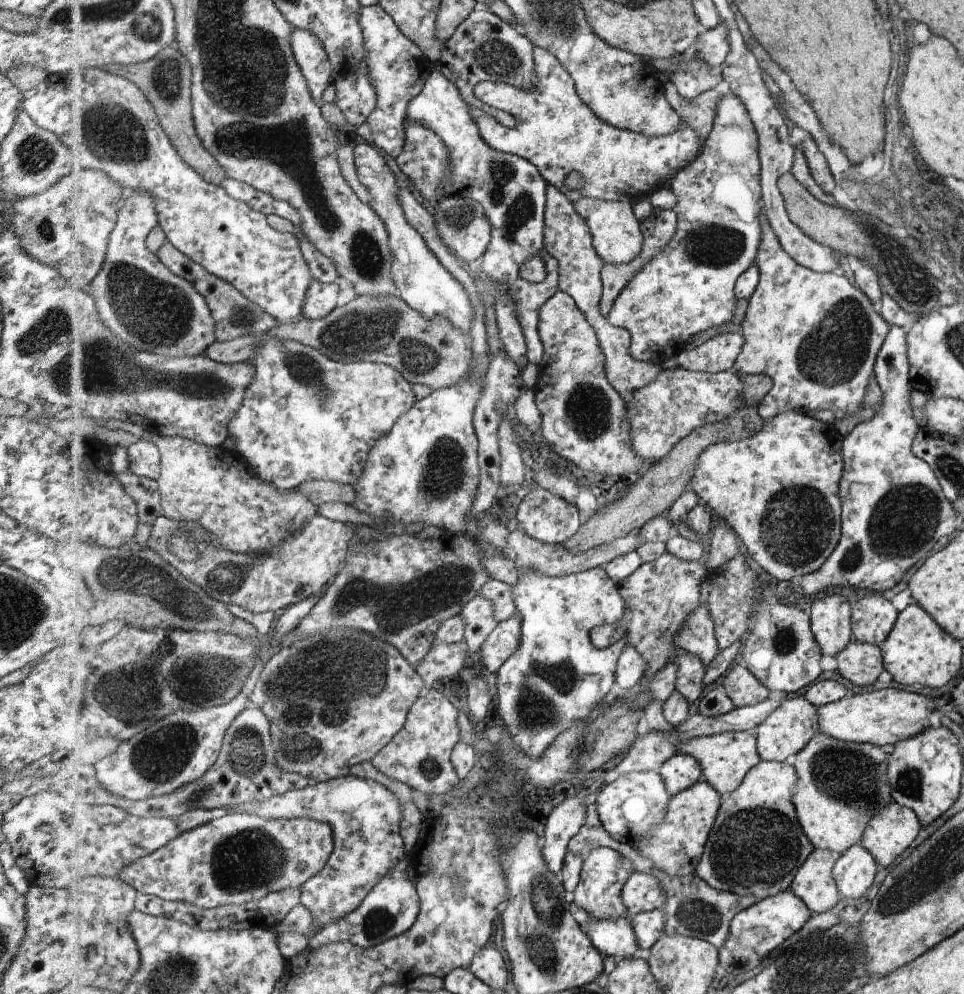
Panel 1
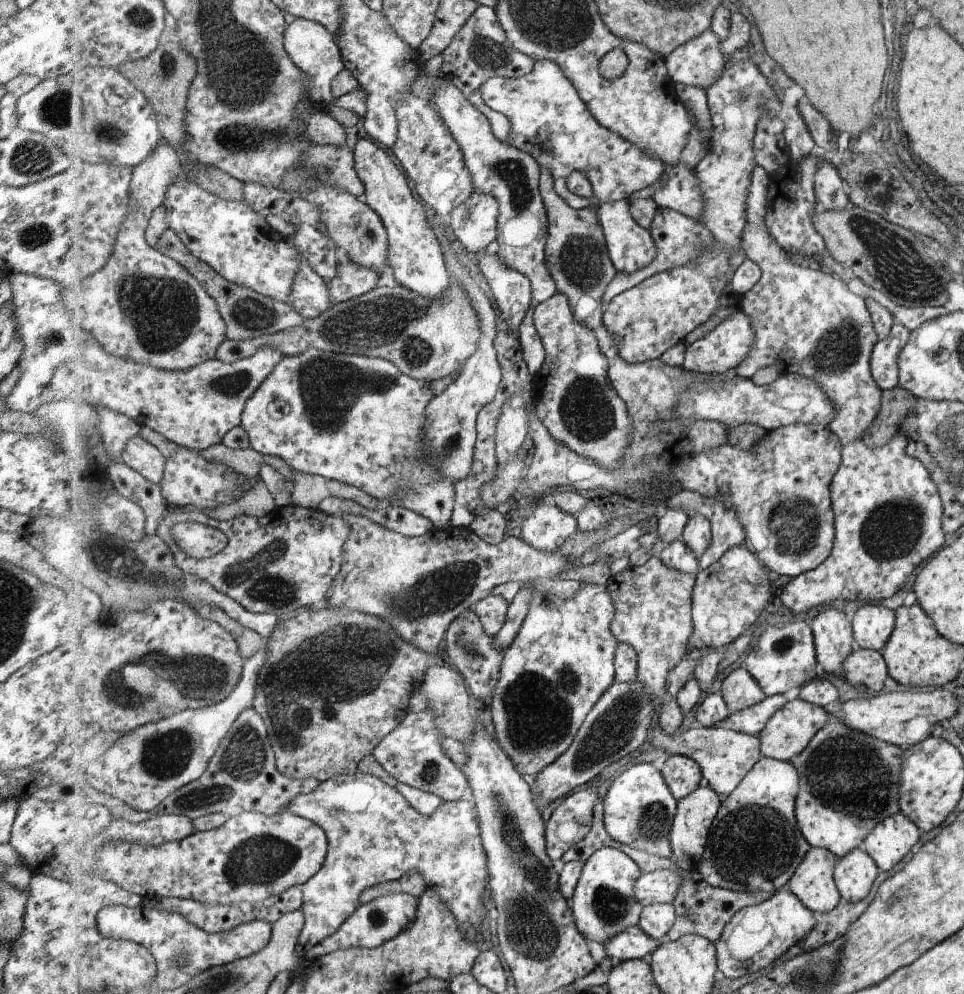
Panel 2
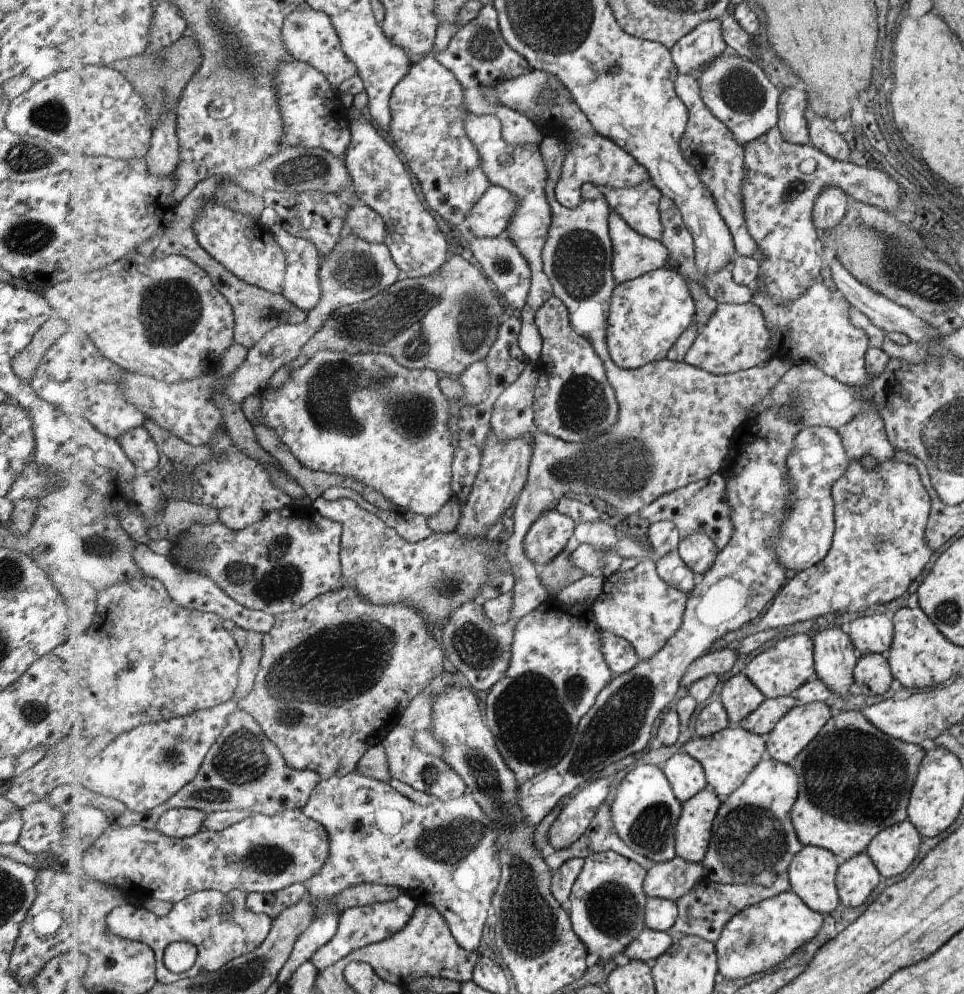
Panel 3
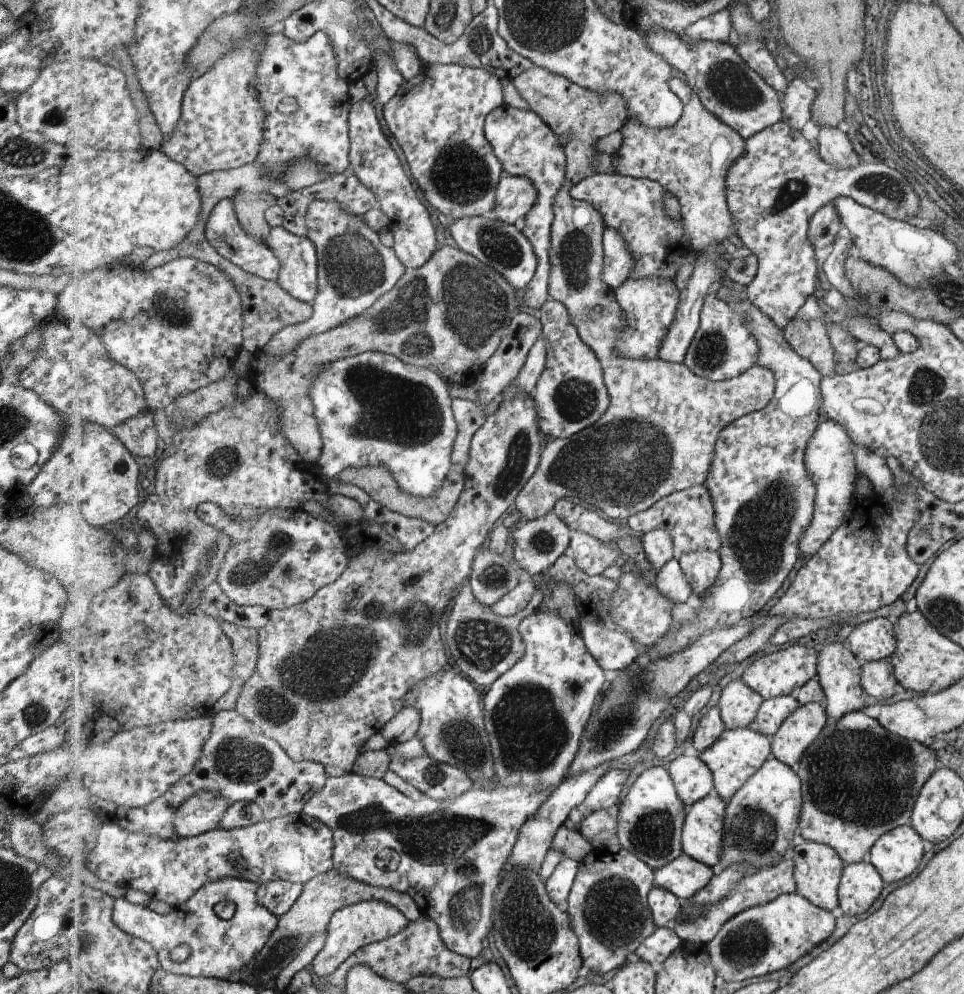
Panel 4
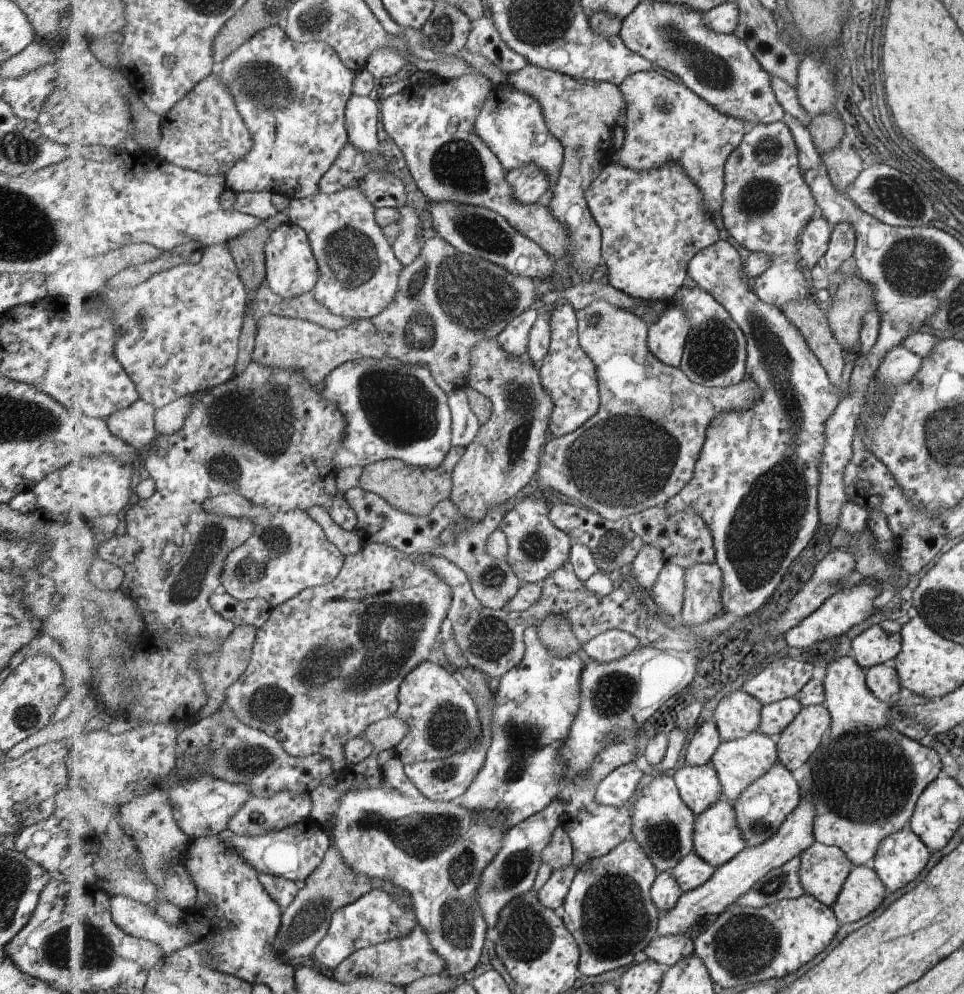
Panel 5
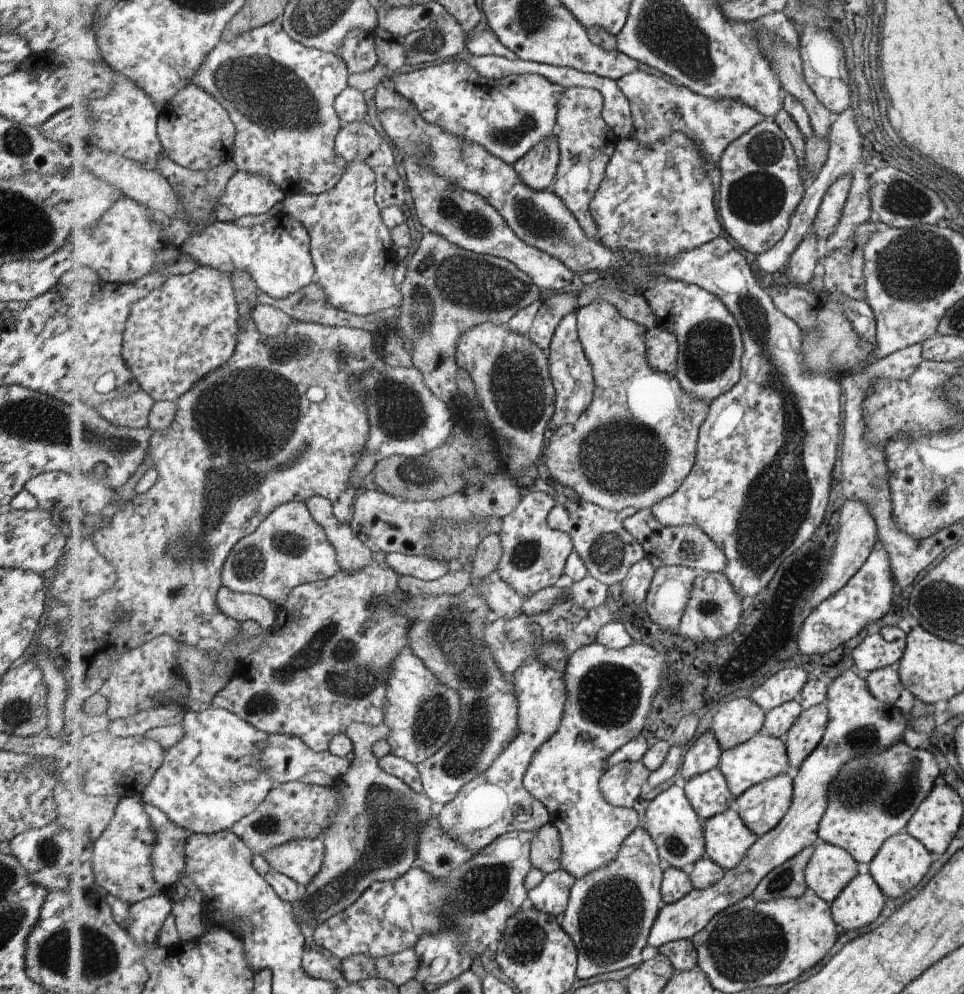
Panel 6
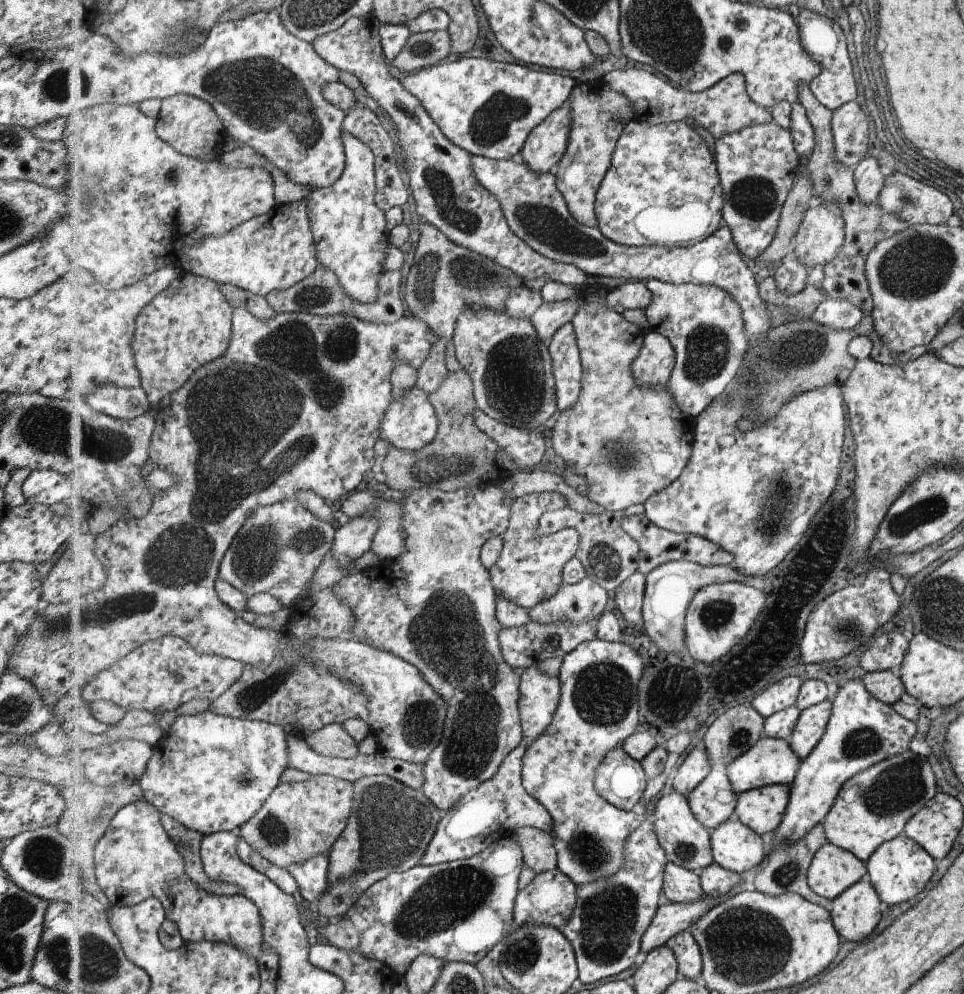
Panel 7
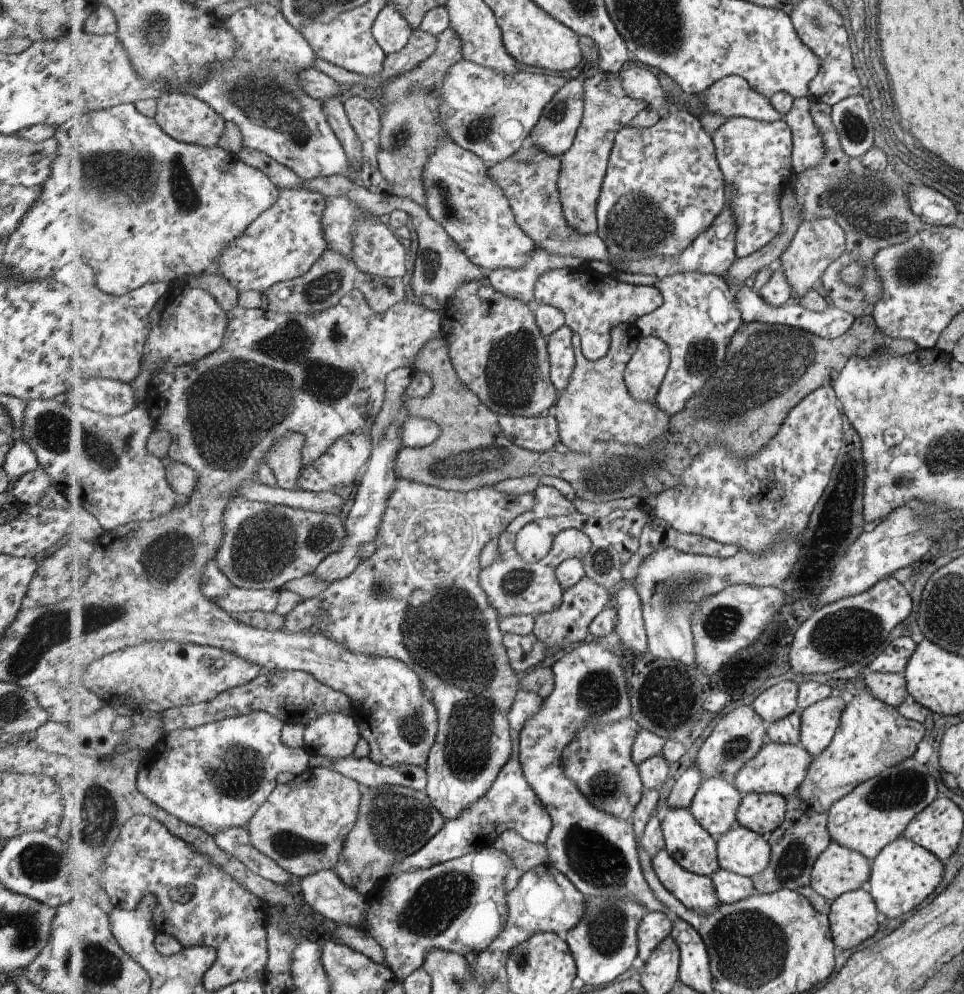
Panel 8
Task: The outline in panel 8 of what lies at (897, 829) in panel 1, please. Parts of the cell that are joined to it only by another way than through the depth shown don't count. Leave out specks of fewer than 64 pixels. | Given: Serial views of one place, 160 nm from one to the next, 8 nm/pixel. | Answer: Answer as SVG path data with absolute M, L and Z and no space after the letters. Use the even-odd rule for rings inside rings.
M905 836L899 837L883 848L872 864L871 878L867 887L875 899L881 917L885 918L897 918L901 914L911 912L935 890L943 874L943 866L934 853Z

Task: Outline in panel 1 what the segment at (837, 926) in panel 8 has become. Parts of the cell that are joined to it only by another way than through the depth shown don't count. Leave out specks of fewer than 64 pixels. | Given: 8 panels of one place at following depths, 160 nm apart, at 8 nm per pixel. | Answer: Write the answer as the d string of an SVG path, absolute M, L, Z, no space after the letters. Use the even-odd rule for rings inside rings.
M861 843L840 856L834 867L835 883L842 896L861 898L875 882L878 861Z

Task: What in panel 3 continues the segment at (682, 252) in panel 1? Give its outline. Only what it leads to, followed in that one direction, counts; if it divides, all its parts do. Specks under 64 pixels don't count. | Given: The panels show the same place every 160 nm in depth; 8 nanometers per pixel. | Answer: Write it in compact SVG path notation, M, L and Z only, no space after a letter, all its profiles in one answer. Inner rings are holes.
M721 54L702 70L701 95L707 107L733 132L735 140L746 146L769 130L778 127L780 116L779 88L769 78L759 61L746 57ZM661 268L640 278L618 284L611 300L611 311L607 326L607 342L611 352L611 358L615 364L623 369L637 369L644 365L650 365L668 359L668 353L675 346L687 328L695 321L697 306L691 298L689 284L685 282L681 273Z

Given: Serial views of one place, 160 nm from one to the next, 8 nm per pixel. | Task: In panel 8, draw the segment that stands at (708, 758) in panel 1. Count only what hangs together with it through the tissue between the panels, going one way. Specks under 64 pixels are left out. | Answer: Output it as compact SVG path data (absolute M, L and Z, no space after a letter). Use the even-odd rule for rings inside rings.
M768 740L759 754L746 762L732 781L745 795L747 793L775 793L787 799L800 790L815 759L816 757L801 744L784 745Z

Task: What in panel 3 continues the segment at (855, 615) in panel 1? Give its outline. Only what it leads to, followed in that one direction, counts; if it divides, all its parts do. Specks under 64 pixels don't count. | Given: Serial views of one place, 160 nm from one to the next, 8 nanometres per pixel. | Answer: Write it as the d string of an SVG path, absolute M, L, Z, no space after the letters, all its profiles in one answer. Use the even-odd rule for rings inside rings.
M885 614L857 618L850 623L850 636L860 656L887 655L893 646L894 635L894 620L889 620Z

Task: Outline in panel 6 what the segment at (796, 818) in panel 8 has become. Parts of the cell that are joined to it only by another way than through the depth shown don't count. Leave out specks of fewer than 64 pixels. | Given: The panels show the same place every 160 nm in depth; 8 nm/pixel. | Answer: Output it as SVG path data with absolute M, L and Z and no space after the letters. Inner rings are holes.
M816 845L807 847L785 864L774 868L758 884L753 896L758 901L805 896L809 892L806 868L815 854L815 849Z

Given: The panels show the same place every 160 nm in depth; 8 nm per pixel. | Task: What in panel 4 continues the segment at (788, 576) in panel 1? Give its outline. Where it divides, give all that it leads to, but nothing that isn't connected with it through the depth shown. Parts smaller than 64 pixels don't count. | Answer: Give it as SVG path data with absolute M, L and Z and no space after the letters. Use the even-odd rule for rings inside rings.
M825 418L815 431L806 450L806 467L815 481L817 498L814 522L806 528L801 546L801 557L816 555L821 547L838 531L855 497L855 482L860 473L854 451L854 441L844 424Z

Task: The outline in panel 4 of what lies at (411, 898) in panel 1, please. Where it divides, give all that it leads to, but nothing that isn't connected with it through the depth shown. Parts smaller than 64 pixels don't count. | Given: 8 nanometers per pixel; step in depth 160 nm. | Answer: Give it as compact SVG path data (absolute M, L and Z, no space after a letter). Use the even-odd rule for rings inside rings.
M382 900L361 901L338 910L331 919L325 946L313 959L311 968L322 977L333 974L343 961L368 944L391 938L409 926L410 920L392 904Z

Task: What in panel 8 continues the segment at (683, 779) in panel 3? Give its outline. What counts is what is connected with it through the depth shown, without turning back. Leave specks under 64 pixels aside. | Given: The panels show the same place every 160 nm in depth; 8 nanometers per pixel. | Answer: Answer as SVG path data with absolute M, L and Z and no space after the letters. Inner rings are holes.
M707 779L701 783L690 811L711 836L721 838L738 824L738 810L744 797L741 793L732 780Z

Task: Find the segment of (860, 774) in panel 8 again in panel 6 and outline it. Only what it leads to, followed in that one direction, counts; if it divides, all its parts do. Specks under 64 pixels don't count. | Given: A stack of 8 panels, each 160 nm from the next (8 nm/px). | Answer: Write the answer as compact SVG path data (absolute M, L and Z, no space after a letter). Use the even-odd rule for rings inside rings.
M855 667L832 681L828 687L827 705L830 708L830 722L826 735L800 766L794 778L792 805L782 822L760 837L742 863L726 871L726 875L713 887L695 889L679 902L666 903L651 929L648 946L660 949L664 944L673 941L693 940L711 924L715 915L753 895L758 884L774 868L785 864L805 848L816 845L820 840L820 823L830 806L830 784L836 780L839 771L851 761L879 755L903 741L903 734L909 728L907 724L911 722L897 706L879 700L870 691L866 675L861 674Z

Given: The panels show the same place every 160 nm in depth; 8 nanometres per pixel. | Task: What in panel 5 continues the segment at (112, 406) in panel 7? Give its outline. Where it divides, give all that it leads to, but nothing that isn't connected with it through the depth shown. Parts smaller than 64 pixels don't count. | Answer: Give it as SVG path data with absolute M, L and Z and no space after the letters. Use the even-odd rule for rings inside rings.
M140 398L127 408L111 413L106 421L115 436L126 440L137 450L150 444L154 446L158 430L156 429L156 406Z

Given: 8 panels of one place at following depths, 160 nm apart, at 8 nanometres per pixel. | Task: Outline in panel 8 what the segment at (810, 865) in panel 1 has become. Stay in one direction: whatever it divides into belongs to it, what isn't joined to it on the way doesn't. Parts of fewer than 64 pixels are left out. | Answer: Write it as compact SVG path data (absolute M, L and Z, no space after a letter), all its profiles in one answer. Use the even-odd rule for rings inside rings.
M833 842L815 863L812 885L834 902L848 892L867 887L872 866L862 852Z

